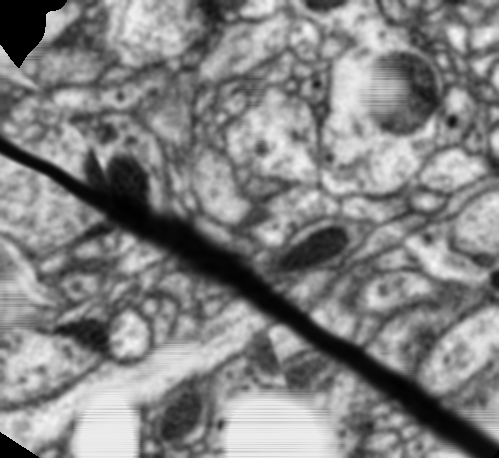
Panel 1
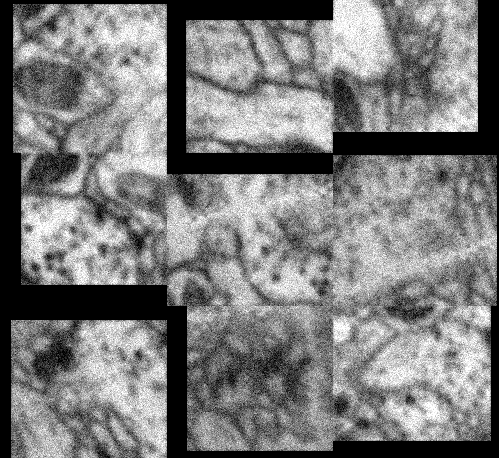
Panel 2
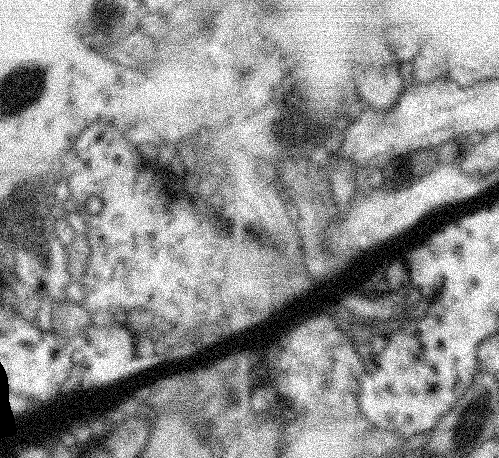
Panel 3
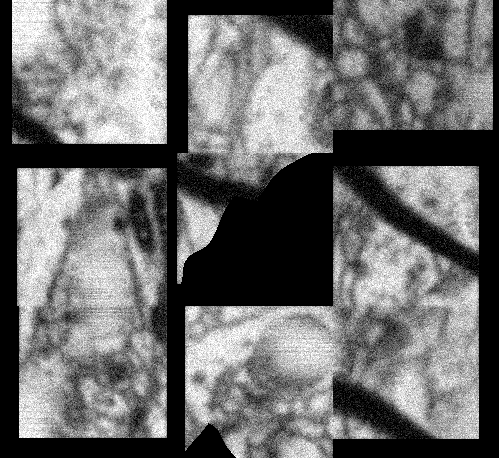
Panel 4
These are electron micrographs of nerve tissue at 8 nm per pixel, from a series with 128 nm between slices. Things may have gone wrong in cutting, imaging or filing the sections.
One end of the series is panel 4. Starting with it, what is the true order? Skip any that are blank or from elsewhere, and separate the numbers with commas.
4, 1, 3, 2

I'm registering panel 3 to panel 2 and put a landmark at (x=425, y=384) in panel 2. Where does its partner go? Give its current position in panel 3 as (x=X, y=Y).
(x=97, y=122)

